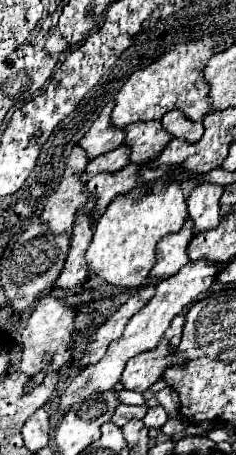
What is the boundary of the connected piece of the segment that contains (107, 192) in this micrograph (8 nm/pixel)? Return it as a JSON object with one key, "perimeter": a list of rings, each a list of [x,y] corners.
{"perimeter":[[[126,165],[122,171],[102,173],[86,183],[90,197],[98,199],[94,219],[98,219],[100,213],[104,213],[104,207],[108,207],[116,195],[128,193],[134,187],[138,187],[138,171],[140,171],[138,165]]]}

